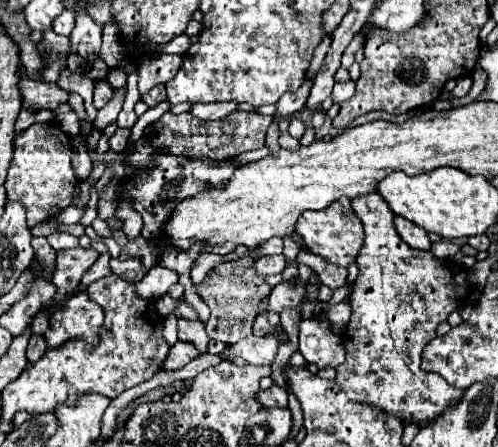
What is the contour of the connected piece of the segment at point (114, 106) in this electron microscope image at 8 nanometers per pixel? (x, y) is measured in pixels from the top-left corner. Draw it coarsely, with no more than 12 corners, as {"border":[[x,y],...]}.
{"border":[[126,85],[112,89],[112,99],[98,111],[96,129],[116,121],[126,99]]}

